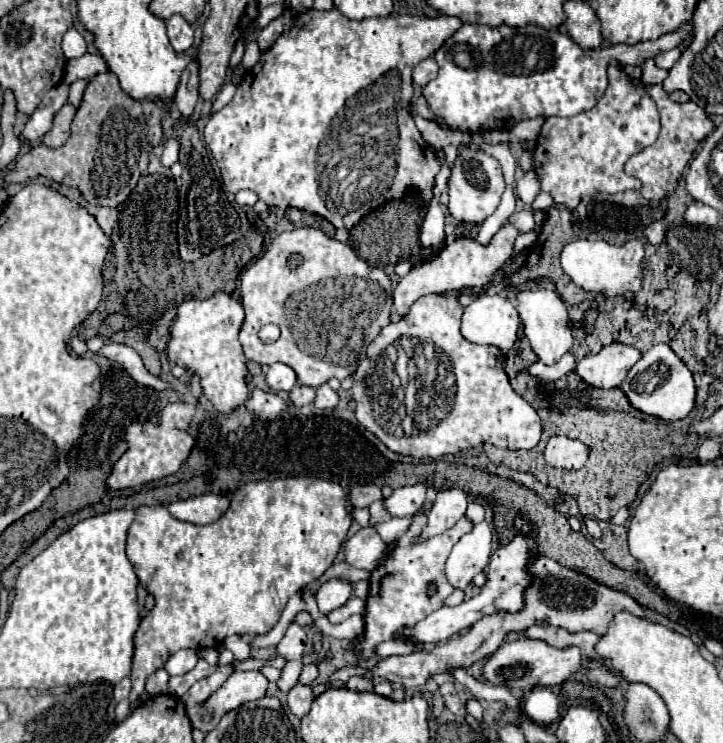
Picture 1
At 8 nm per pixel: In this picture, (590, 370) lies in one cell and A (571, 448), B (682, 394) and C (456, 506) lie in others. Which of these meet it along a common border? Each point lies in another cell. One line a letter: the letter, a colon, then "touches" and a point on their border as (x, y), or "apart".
A: apart
B: touches (629, 370)
C: apart

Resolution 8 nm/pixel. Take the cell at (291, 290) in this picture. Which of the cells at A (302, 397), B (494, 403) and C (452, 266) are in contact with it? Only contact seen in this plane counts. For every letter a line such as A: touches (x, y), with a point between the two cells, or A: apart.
A: touches (307, 384)
B: touches (367, 347)
C: touches (392, 297)

